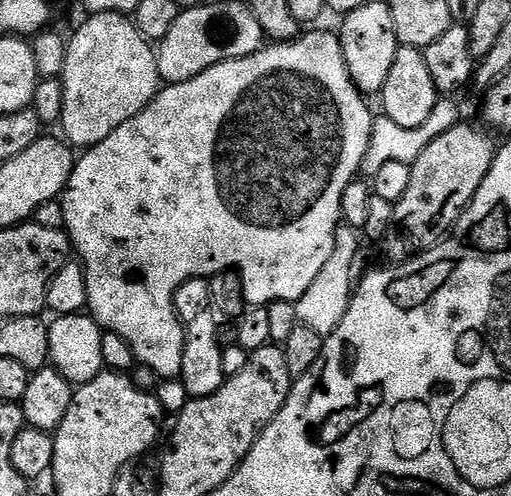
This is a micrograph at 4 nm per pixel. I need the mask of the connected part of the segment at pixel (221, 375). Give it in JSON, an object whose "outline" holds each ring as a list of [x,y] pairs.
{"outline":[[[198,277],[182,284],[174,296],[174,308],[177,309],[183,325],[190,329],[186,334],[180,379],[183,386],[186,387],[187,397],[195,400],[208,398],[212,394],[216,394],[216,390],[220,390],[220,386],[228,379],[226,364],[222,361],[222,344],[218,341],[217,334],[214,332],[193,332],[193,328],[212,328],[216,324],[211,283],[203,277]]]}

